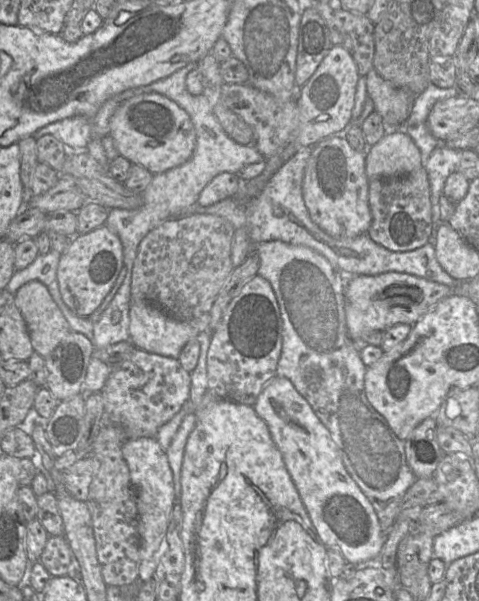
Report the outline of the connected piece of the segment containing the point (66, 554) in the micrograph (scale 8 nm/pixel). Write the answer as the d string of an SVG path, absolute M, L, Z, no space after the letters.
M64 535L49 536L39 562L52 577L73 573L72 551Z

